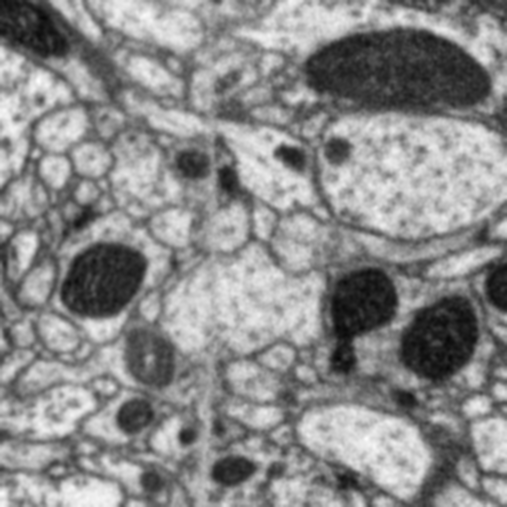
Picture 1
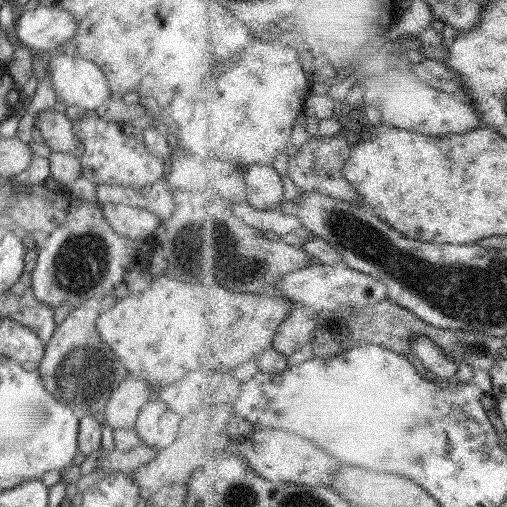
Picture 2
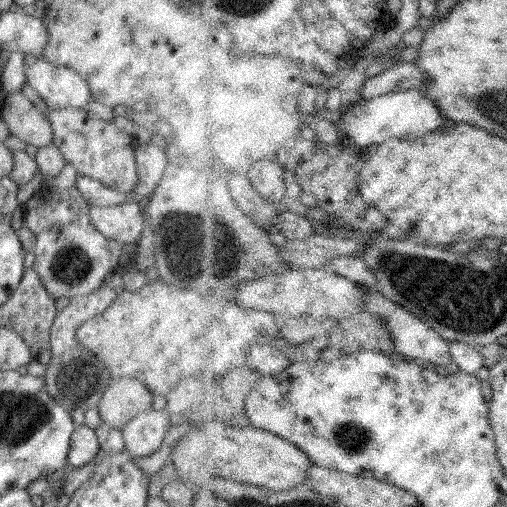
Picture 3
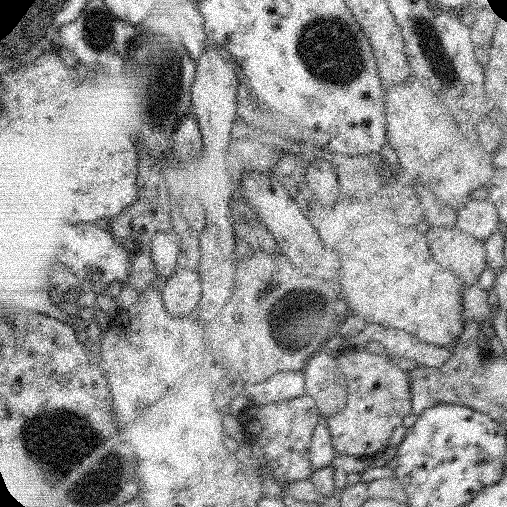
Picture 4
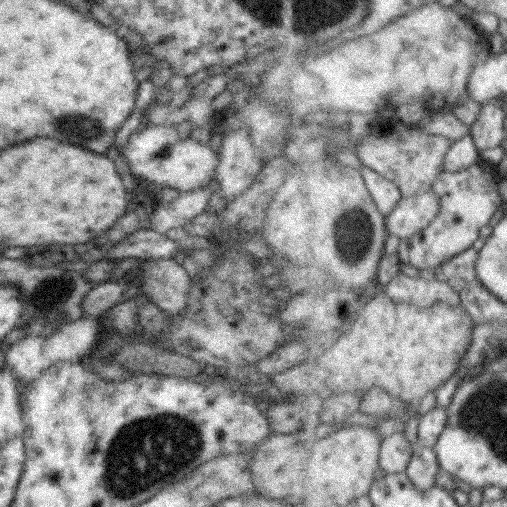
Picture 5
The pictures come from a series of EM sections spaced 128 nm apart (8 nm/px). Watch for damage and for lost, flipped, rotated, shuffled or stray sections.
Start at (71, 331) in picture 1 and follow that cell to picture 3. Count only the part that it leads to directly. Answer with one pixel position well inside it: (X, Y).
(0, 348)

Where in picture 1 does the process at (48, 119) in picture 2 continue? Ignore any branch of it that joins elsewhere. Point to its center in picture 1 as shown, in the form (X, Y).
(91, 158)

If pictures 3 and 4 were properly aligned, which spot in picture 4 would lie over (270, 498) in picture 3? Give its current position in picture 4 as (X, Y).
(424, 78)

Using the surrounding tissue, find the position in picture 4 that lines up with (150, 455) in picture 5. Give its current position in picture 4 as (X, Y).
(336, 43)

